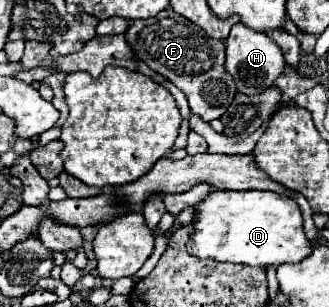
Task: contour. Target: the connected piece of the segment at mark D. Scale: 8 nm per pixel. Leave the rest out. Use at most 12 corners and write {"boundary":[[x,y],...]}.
{"boundary":[[214,191],[188,253],[278,267],[312,253],[300,207],[274,191]]}

